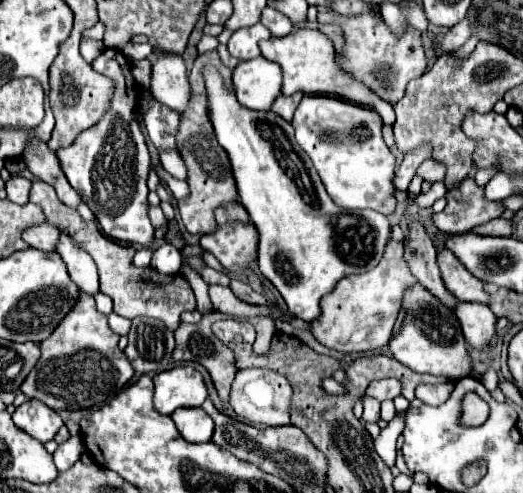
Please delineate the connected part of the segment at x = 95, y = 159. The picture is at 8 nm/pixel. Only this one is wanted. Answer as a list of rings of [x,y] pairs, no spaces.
[[[104,50],[92,62],[92,68],[116,82],[112,106],[96,126],[82,132],[72,146],[56,150],[56,154],[64,176],[90,206],[102,232],[116,242],[150,248],[154,240],[154,228],[148,218],[146,180],[148,172],[152,170],[152,162],[140,122],[136,120],[140,86],[136,84],[136,80],[132,80],[130,60],[118,50]]]

